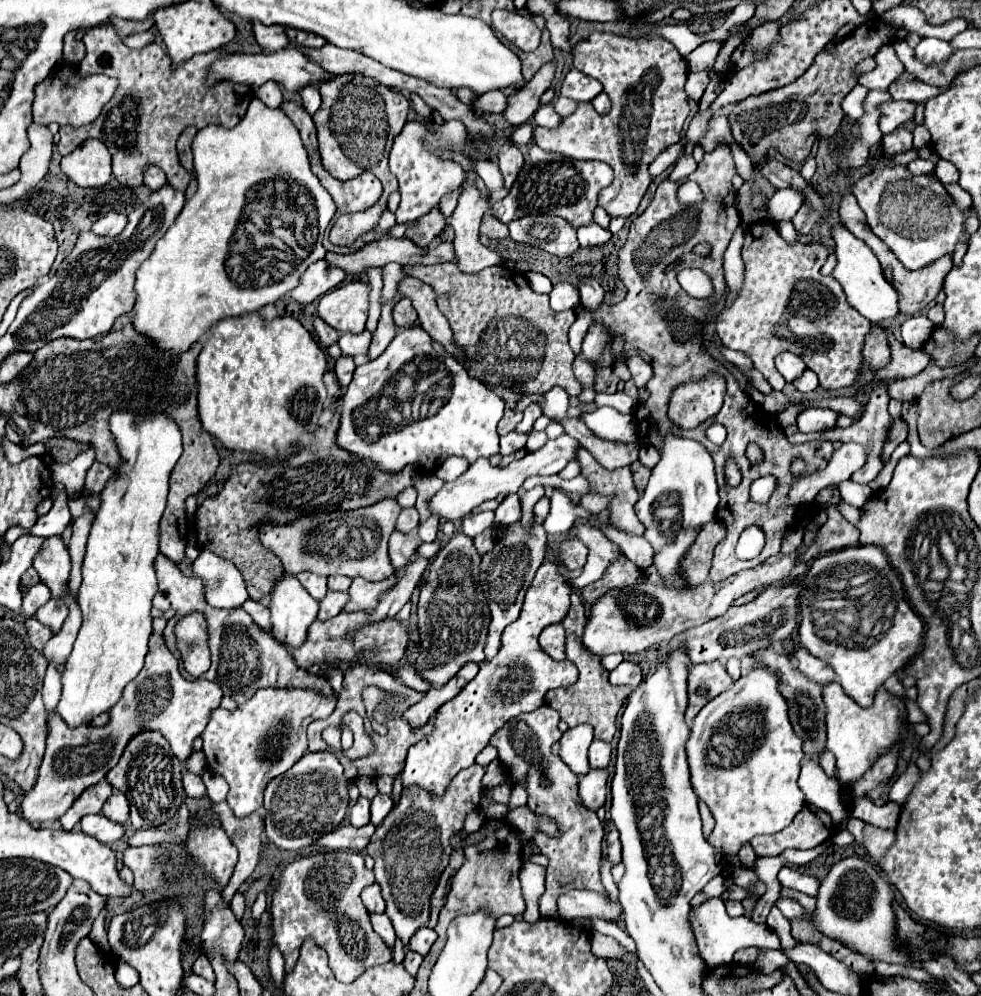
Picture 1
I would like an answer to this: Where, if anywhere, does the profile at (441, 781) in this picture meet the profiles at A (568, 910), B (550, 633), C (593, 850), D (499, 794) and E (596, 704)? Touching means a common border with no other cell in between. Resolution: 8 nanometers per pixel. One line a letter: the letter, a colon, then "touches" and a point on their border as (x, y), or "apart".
A: apart
B: touches (539, 635)
C: touches (511, 719)
D: apart
E: touches (564, 687)

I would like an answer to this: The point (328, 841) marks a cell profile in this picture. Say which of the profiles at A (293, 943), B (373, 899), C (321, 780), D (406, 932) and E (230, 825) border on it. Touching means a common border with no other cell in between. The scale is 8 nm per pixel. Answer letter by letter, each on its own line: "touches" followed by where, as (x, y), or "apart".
A: touches (343, 850)
B: apart
C: touches (327, 833)
D: touches (371, 838)
E: apart

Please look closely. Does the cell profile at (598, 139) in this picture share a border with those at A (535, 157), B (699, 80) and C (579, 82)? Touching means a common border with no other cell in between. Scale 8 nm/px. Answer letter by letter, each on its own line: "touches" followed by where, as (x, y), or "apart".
A: touches (580, 159)
B: touches (684, 85)
C: touches (589, 76)

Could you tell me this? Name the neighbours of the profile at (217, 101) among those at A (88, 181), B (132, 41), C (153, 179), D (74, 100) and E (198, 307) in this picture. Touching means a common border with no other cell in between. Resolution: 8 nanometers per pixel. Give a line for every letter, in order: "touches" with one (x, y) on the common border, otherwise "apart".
A: touches (107, 149)
B: touches (135, 48)
C: touches (159, 167)
D: touches (103, 106)
E: touches (225, 126)

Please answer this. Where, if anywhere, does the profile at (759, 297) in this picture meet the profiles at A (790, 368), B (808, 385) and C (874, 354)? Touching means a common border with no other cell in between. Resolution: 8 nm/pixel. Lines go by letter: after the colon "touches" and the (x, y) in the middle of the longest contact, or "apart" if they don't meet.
A: touches (793, 353)
B: touches (816, 375)
C: touches (863, 347)

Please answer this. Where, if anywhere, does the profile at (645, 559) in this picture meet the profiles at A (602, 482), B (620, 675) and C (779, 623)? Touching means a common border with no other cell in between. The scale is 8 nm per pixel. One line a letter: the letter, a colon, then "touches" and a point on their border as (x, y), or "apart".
A: touches (625, 532)
B: apart
C: apart

